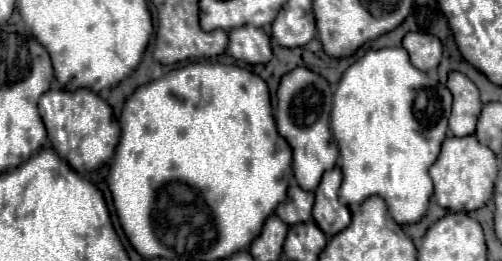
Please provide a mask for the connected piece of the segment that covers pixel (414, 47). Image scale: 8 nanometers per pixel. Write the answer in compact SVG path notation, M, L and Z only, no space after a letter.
M408 32L402 40L402 46L406 48L410 62L422 72L436 70L440 58L442 58L442 44L432 34Z

